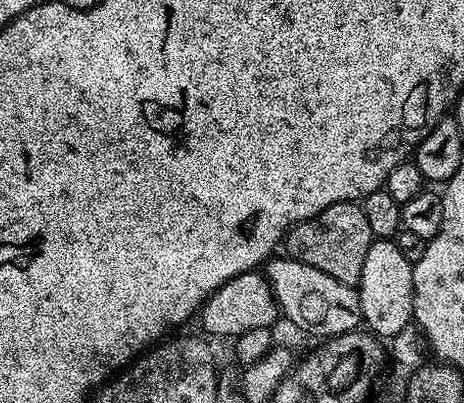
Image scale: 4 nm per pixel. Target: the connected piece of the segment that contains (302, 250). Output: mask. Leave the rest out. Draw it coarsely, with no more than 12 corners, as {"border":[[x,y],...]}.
{"border":[[359,202],[287,233],[287,258],[356,287],[374,236]]}

